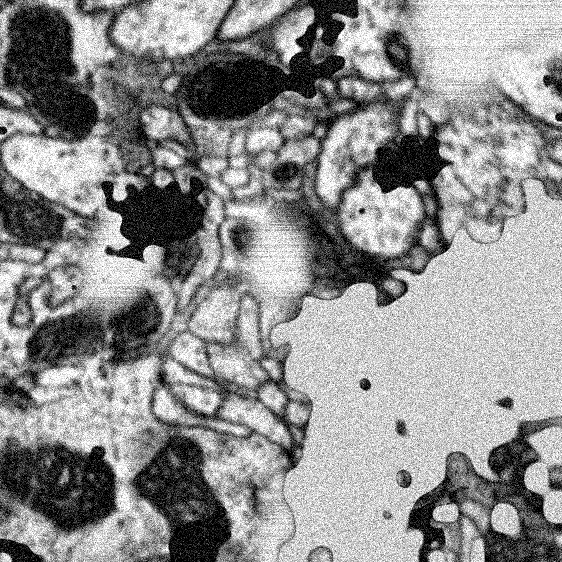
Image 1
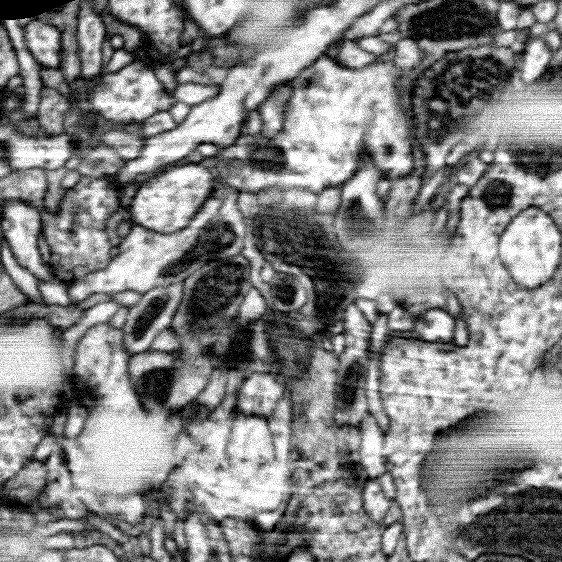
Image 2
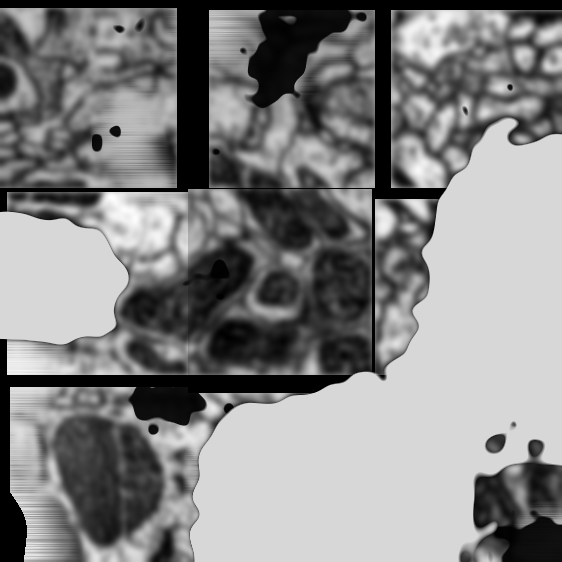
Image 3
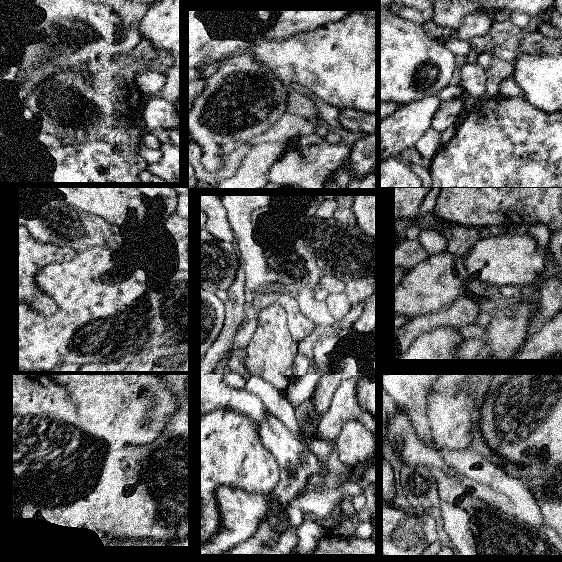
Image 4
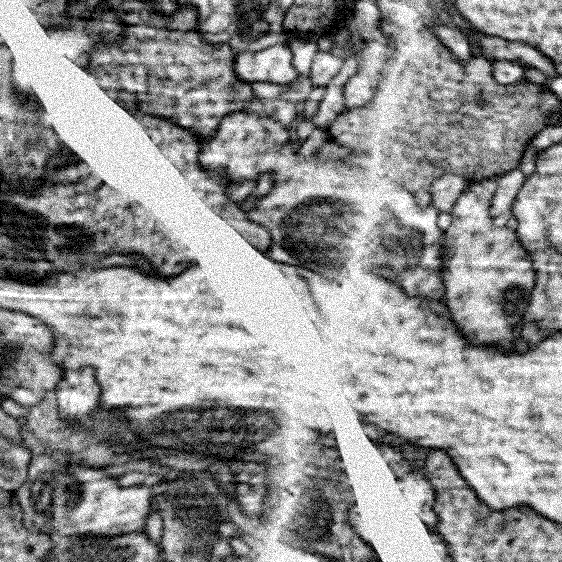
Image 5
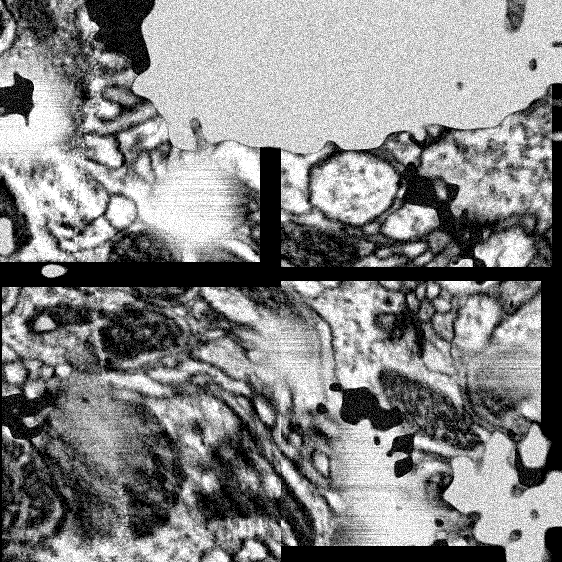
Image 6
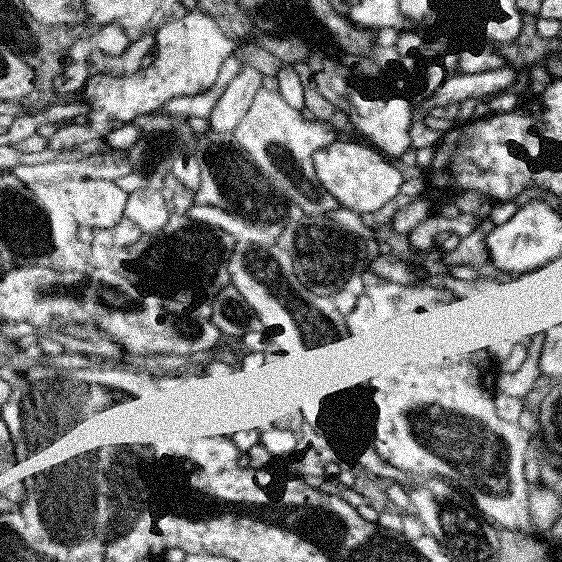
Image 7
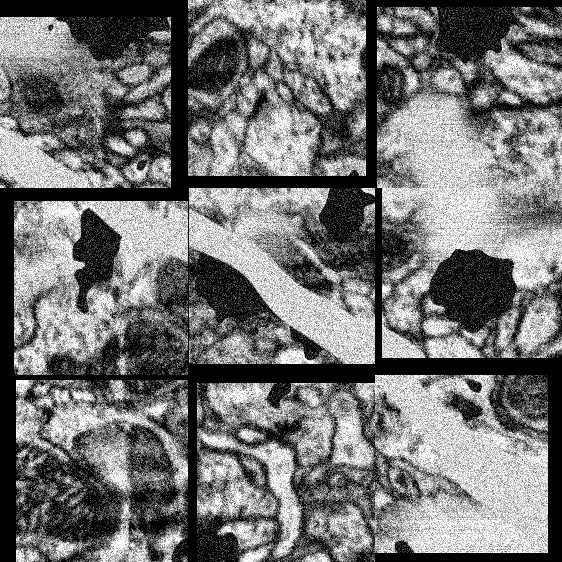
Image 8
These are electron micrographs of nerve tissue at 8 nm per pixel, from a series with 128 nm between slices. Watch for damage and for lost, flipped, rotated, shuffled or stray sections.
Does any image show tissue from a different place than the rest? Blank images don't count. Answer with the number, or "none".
5

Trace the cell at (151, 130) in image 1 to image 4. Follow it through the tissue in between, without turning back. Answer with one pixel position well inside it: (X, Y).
(159, 115)

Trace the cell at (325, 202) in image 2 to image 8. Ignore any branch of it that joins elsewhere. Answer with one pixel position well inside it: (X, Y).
(362, 287)

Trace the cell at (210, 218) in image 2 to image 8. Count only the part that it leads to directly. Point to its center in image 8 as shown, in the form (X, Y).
(286, 143)

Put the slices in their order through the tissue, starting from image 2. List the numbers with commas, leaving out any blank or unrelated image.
2, 3, 7, 6, 8, 4, 1

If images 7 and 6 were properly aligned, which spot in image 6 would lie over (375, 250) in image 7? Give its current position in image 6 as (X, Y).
(362, 255)

